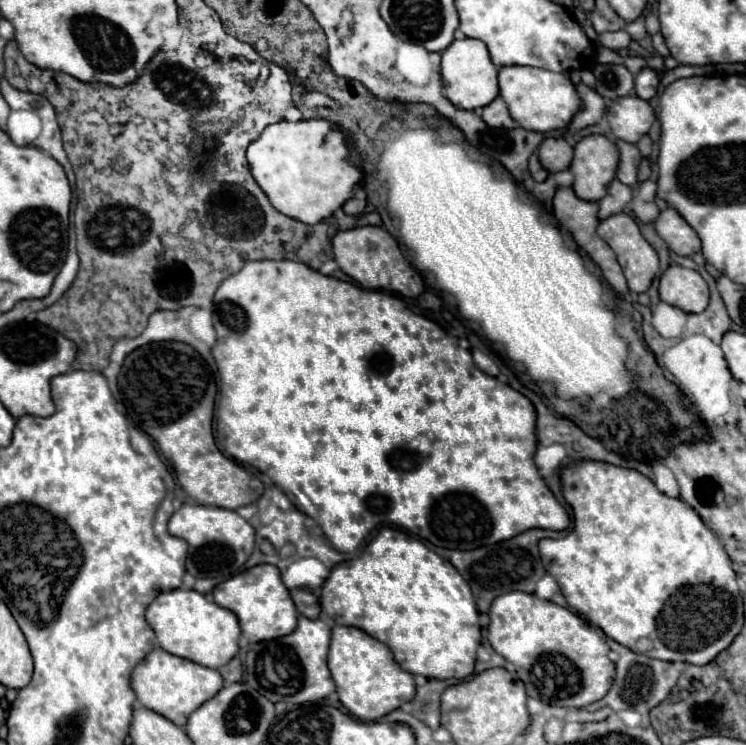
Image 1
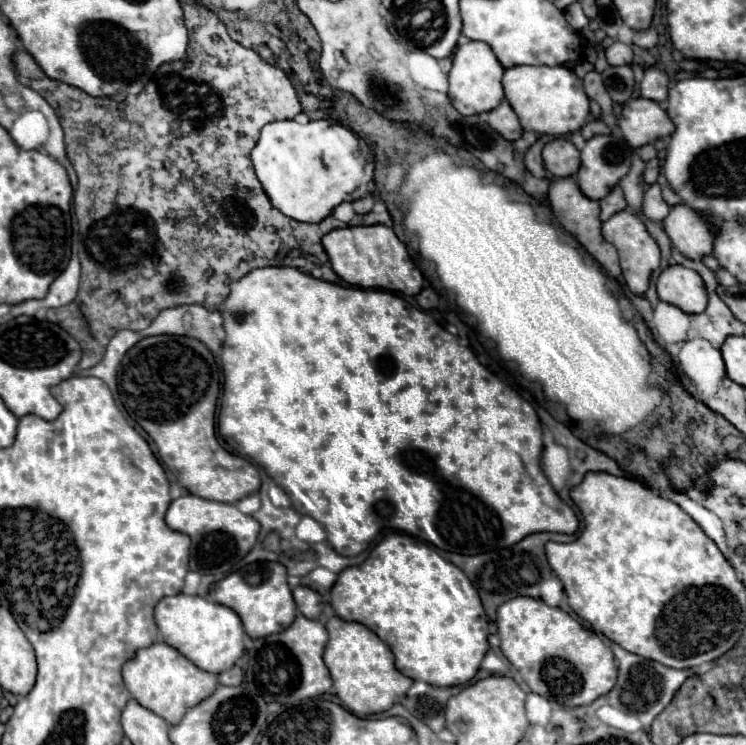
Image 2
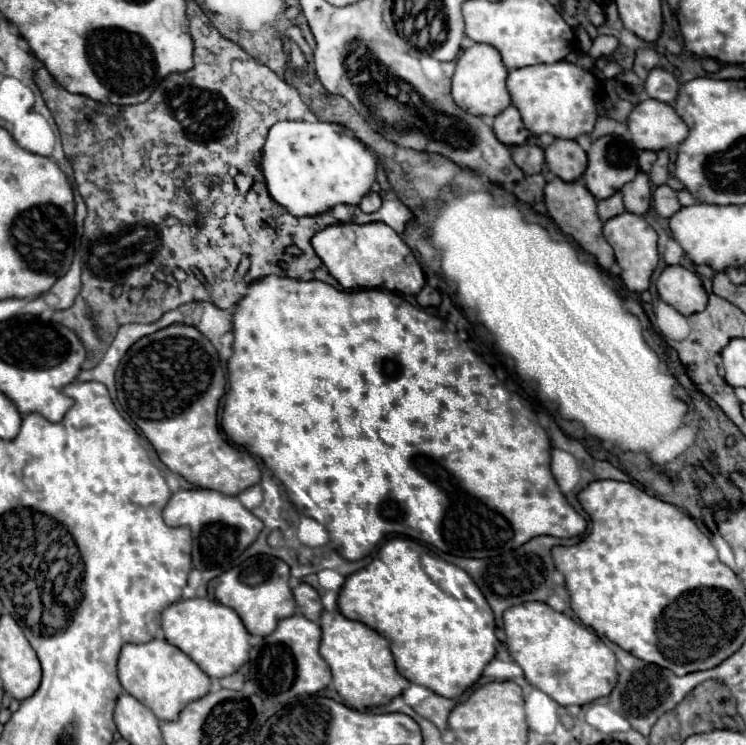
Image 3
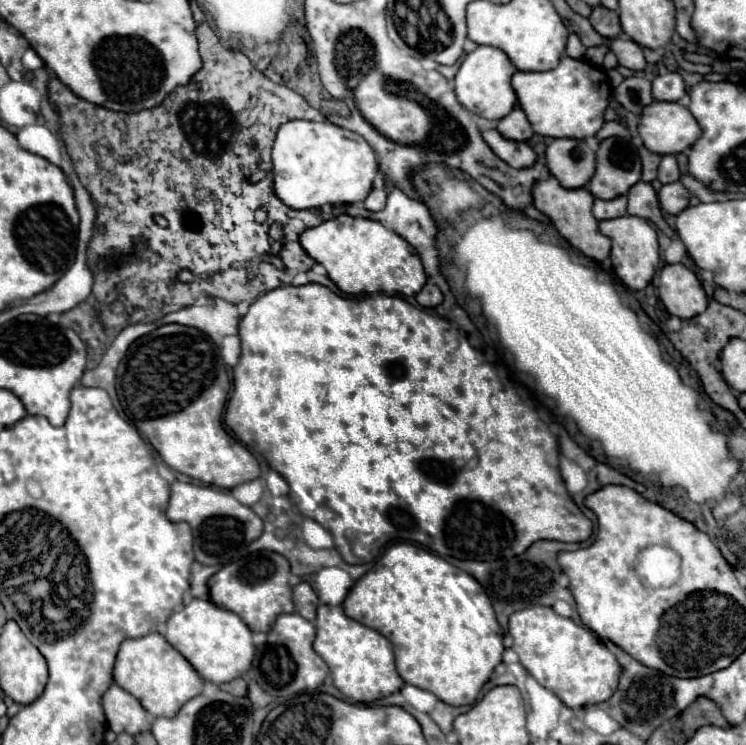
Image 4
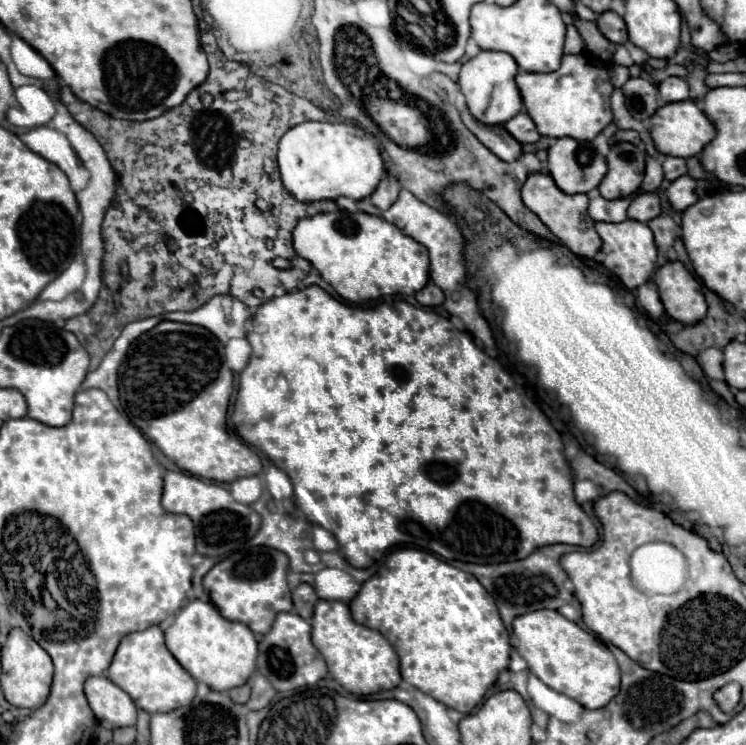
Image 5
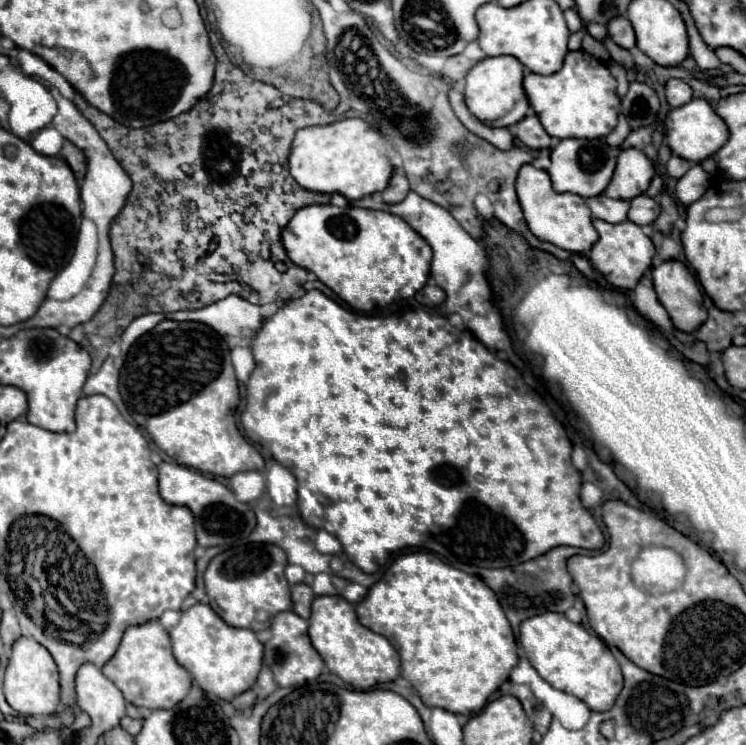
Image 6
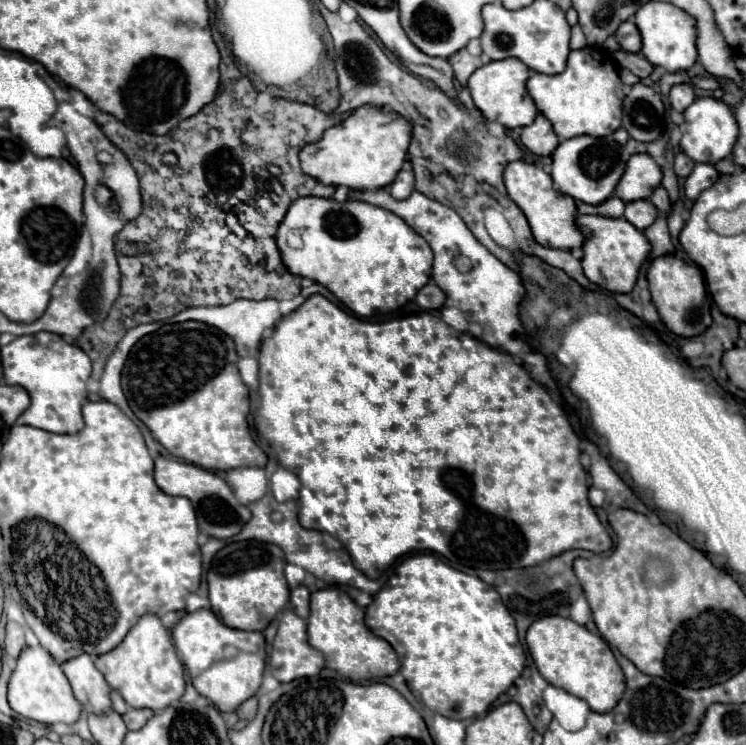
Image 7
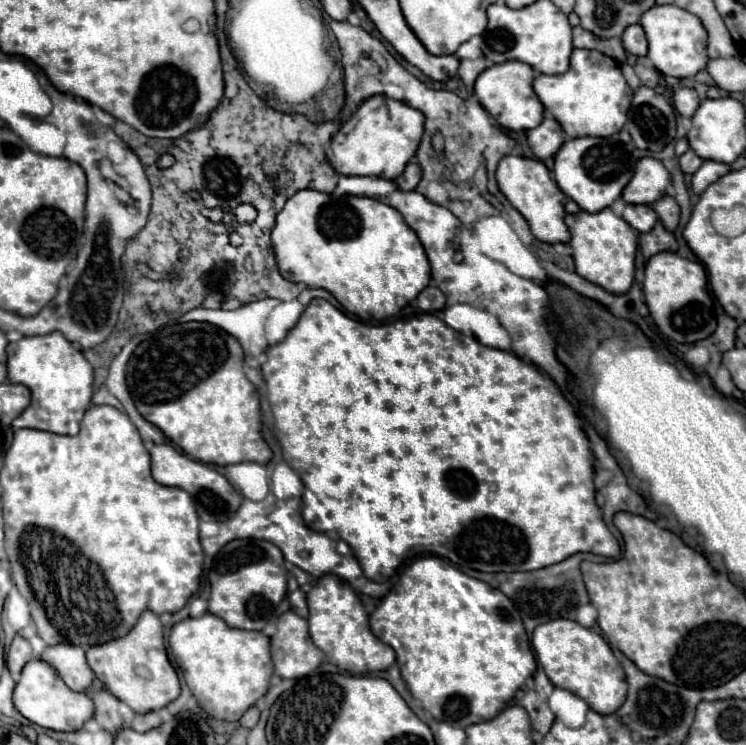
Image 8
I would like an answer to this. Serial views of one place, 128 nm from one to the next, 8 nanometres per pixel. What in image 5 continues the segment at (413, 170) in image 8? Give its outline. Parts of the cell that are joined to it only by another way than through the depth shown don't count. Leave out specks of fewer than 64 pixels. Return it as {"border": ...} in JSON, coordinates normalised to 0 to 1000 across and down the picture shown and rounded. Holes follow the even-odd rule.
{"border":[[[517,236],[517,239],[507,247],[507,252],[504,252],[501,260],[496,263],[496,268],[499,268],[499,274],[501,274],[504,279],[517,282],[517,279],[523,279],[523,274],[528,274],[528,268],[534,266],[534,258],[536,258],[534,242],[525,239],[525,236]]]}

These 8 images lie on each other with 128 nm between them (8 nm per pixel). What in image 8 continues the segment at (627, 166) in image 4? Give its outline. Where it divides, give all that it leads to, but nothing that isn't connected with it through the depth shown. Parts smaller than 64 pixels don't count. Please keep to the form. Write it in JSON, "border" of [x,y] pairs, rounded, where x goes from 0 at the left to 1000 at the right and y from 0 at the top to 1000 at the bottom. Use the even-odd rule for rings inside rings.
{"border":[[[858,212],[845,247],[834,255],[834,268],[842,274],[874,274],[890,263],[898,247],[898,231],[879,212]]]}

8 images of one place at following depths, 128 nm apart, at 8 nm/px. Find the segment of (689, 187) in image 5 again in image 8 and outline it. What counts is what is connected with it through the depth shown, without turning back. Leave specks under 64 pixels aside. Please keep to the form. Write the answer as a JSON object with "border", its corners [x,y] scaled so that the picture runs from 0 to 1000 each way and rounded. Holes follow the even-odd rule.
{"border":[[[944,215],[941,223],[936,226],[936,231],[928,236],[930,260],[941,260],[952,247],[957,247],[957,242],[968,239],[973,231],[979,231],[976,220],[957,217],[957,215]]]}

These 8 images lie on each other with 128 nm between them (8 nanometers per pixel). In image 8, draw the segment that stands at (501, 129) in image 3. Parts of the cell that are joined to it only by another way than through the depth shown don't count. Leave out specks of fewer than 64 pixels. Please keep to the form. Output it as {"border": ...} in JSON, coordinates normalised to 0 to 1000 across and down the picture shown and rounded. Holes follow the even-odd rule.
{"border":[[[732,153],[724,169],[705,177],[705,185],[708,185],[708,196],[713,199],[716,209],[721,215],[732,215],[732,212],[740,212],[753,196],[756,177],[751,166],[737,153]]]}

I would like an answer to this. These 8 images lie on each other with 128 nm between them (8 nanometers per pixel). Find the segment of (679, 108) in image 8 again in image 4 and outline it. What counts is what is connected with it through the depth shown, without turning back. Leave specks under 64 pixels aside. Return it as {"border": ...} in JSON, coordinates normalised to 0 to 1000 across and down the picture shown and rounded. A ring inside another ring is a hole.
{"border":[[[890,97],[874,107],[874,126],[877,134],[909,137],[920,129],[920,115],[909,97]]]}

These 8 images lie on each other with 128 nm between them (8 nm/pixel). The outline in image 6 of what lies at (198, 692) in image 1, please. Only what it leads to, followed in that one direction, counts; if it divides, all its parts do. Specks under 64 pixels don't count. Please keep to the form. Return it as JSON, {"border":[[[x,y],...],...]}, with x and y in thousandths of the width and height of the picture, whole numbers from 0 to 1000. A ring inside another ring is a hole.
{"border":[[[212,832],[174,840],[164,854],[155,878],[137,897],[137,905],[164,926],[172,942],[198,953],[233,950],[233,945],[249,937],[257,921],[257,907],[236,889],[228,867],[228,854]]]}

